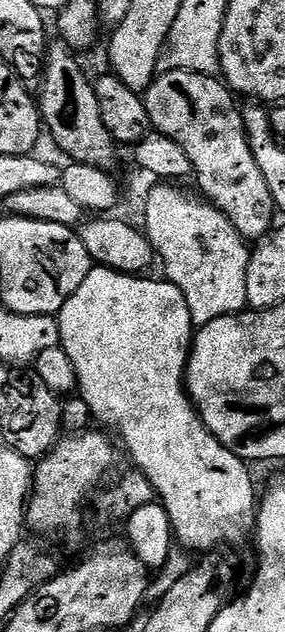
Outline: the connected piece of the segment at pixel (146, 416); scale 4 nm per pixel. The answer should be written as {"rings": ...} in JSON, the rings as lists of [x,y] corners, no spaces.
{"rings":[[[99,265],[93,266],[92,272],[88,274],[86,277],[86,281],[82,281],[82,285],[78,285],[78,289],[75,293],[71,295],[71,297],[66,301],[66,305],[63,309],[60,310],[60,314],[58,316],[60,320],[60,346],[63,347],[64,351],[70,357],[70,361],[74,361],[74,373],[76,374],[76,385],[78,388],[79,398],[84,399],[86,401],[86,405],[90,405],[90,413],[92,414],[93,420],[97,424],[103,425],[109,432],[117,431],[120,434],[119,442],[122,444],[124,442],[124,447],[126,450],[132,454],[132,459],[134,462],[135,470],[141,471],[146,478],[150,481],[150,485],[153,489],[156,490],[156,499],[161,503],[162,506],[166,509],[166,513],[170,517],[170,525],[172,526],[172,534],[178,540],[179,546],[180,543],[184,547],[189,547],[192,551],[204,551],[200,553],[212,553],[217,549],[216,547],[236,547],[239,543],[249,542],[250,536],[253,534],[254,528],[256,526],[256,513],[258,510],[258,490],[256,491],[256,487],[252,484],[252,475],[248,472],[249,464],[238,458],[234,453],[230,453],[230,449],[226,449],[222,444],[219,443],[218,440],[214,437],[214,433],[210,433],[210,429],[206,429],[206,425],[200,420],[199,415],[196,414],[195,407],[192,406],[191,399],[188,398],[188,393],[184,385],[184,371],[188,368],[188,352],[192,349],[192,340],[194,338],[194,324],[192,322],[192,318],[190,317],[190,305],[186,305],[186,297],[182,297],[182,289],[178,289],[173,285],[173,283],[167,281],[161,281],[159,283],[156,279],[144,279],[148,277],[141,277],[140,275],[124,275],[121,271],[115,271],[114,269],[110,269],[109,267],[101,267]]]}

